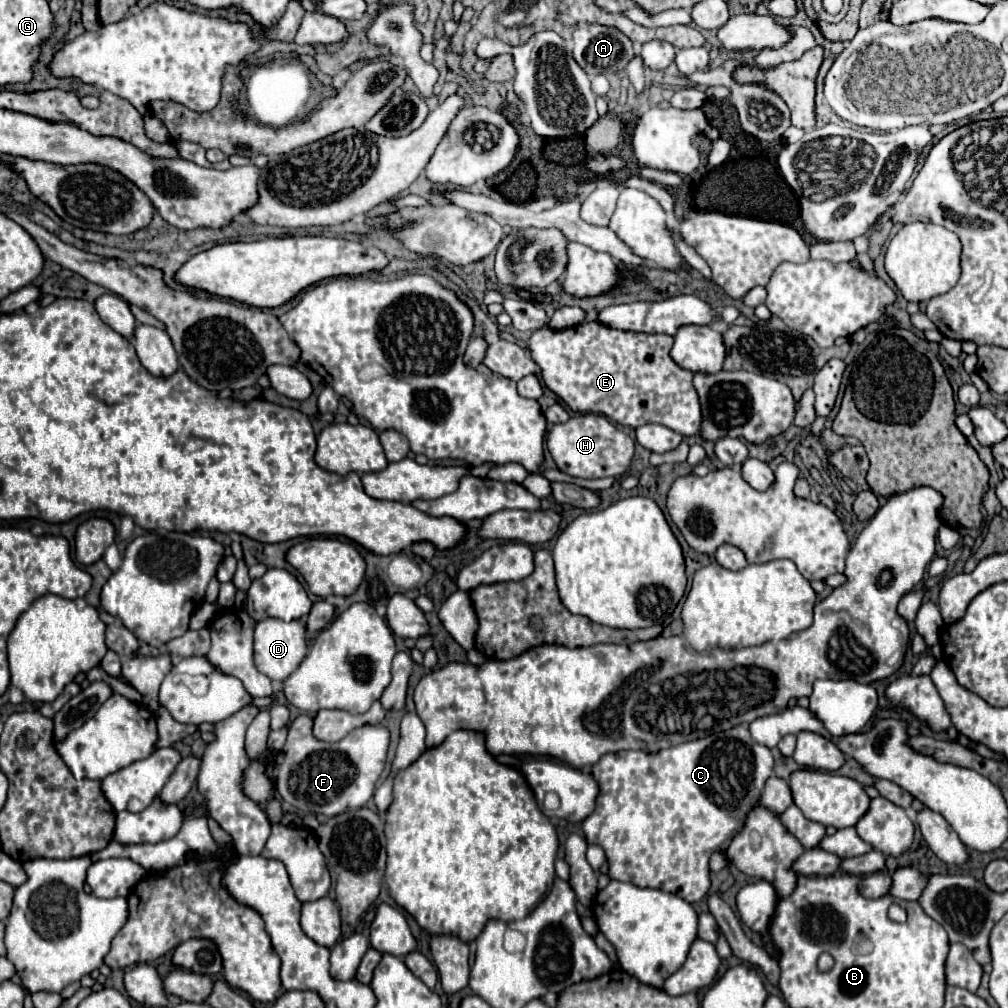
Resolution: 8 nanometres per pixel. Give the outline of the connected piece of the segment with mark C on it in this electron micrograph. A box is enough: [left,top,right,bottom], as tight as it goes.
[583,724,773,904]

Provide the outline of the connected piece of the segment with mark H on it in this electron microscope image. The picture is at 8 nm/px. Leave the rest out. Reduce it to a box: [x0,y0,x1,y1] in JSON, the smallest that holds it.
[547,414,635,478]

